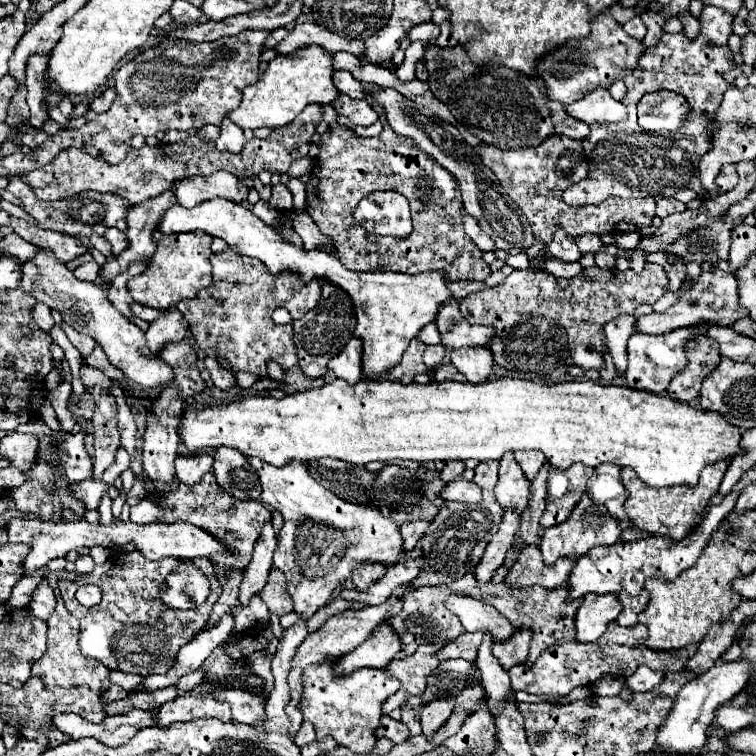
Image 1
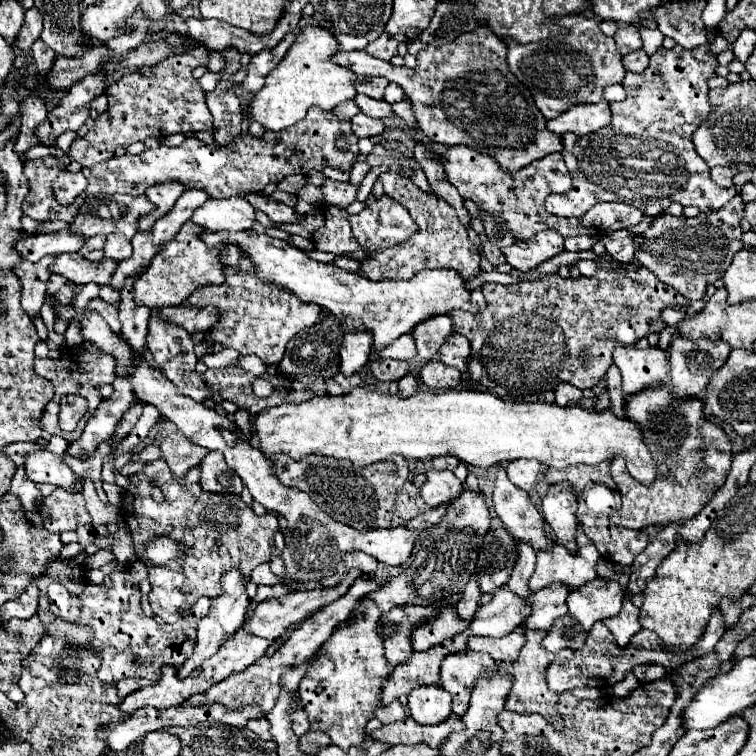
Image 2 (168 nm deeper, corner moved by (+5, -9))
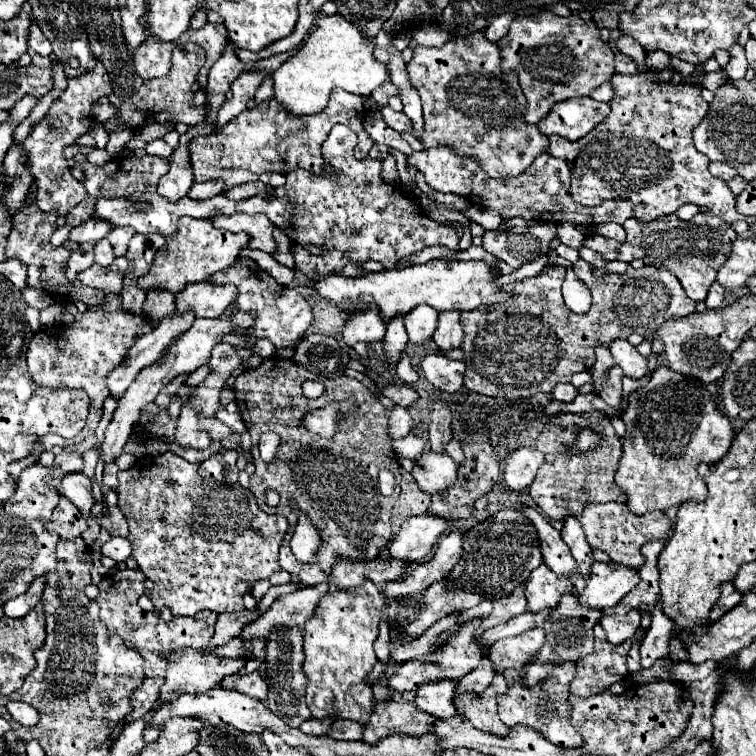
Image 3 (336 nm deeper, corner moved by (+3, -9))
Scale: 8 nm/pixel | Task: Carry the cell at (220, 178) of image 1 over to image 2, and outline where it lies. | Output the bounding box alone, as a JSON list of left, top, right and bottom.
[192,196,256,232]

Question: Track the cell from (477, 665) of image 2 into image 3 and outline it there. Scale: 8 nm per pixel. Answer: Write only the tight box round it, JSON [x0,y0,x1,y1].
[454,672,508,734]

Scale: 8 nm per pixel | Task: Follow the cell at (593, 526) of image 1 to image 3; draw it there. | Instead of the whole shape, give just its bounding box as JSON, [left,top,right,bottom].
[526,562,574,612]

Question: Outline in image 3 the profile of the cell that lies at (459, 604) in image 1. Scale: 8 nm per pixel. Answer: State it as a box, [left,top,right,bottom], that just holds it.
[484,628,544,670]

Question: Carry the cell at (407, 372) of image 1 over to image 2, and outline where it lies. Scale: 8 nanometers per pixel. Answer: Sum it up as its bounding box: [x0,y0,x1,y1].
[368,360,408,382]

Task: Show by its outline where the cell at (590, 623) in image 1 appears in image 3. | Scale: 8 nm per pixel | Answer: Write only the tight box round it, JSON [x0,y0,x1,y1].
[580,562,638,610]

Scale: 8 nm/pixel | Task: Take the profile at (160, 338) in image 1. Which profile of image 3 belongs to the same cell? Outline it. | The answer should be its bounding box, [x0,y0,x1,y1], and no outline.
[176,284,236,318]

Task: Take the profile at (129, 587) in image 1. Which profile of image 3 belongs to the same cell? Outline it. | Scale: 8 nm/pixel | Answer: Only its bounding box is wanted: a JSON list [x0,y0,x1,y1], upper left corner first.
[96,570,218,676]

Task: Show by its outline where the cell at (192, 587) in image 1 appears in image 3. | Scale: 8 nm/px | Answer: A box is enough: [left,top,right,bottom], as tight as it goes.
[118,452,288,616]

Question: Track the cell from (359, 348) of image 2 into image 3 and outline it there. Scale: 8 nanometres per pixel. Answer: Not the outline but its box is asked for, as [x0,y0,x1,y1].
[344,308,386,344]

